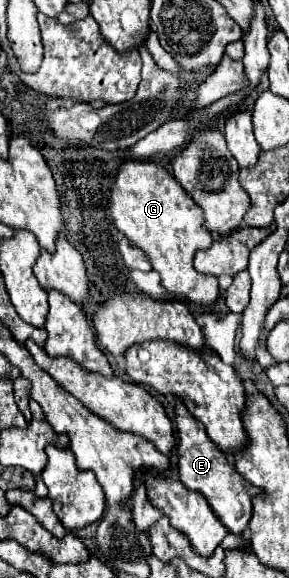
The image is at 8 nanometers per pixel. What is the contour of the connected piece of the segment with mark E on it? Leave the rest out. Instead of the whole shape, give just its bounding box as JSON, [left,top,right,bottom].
[176,399,264,535]

